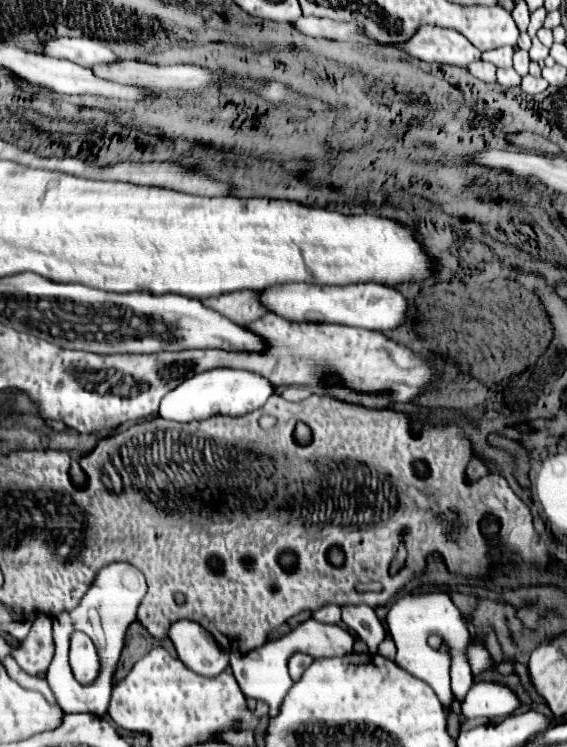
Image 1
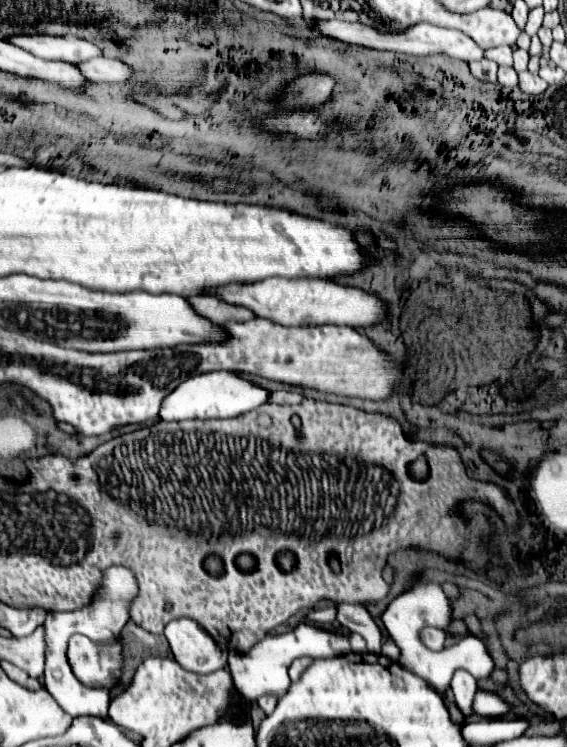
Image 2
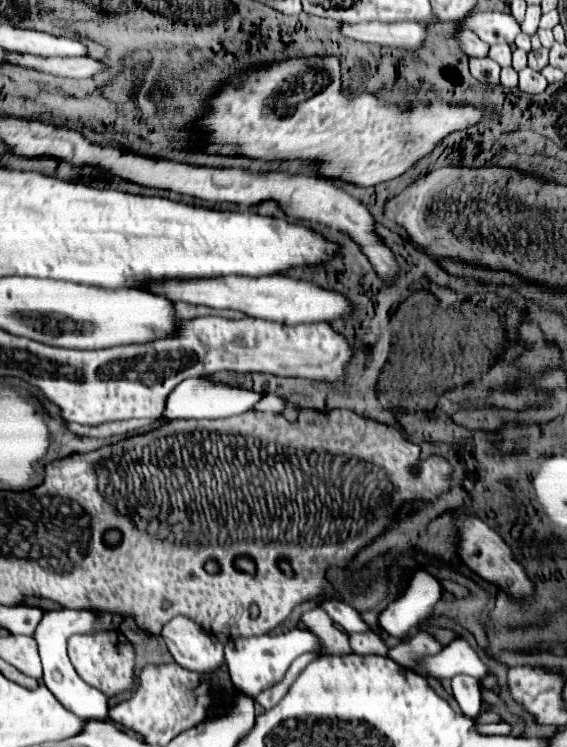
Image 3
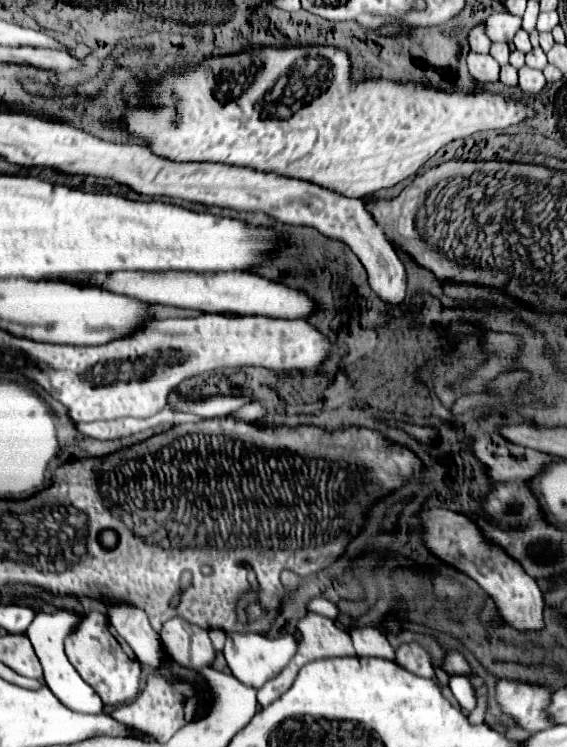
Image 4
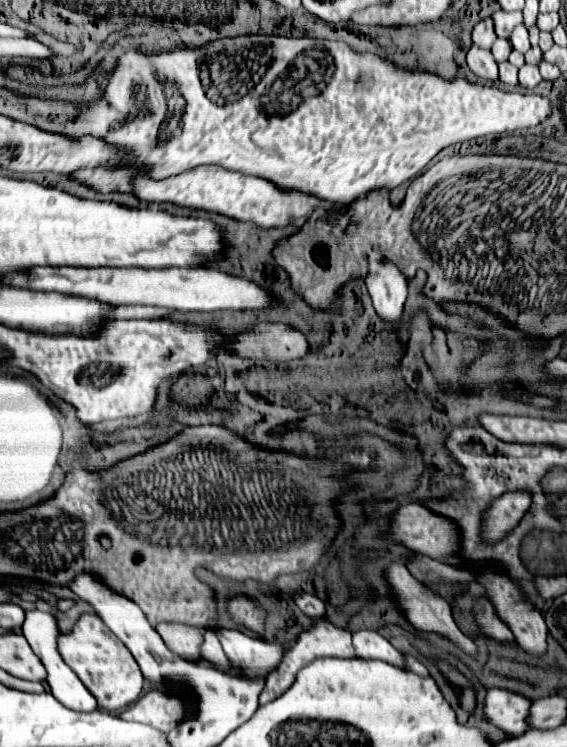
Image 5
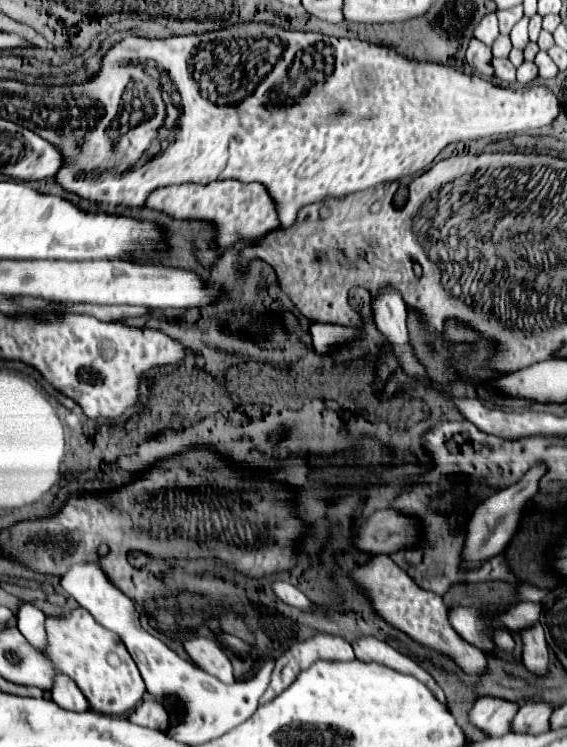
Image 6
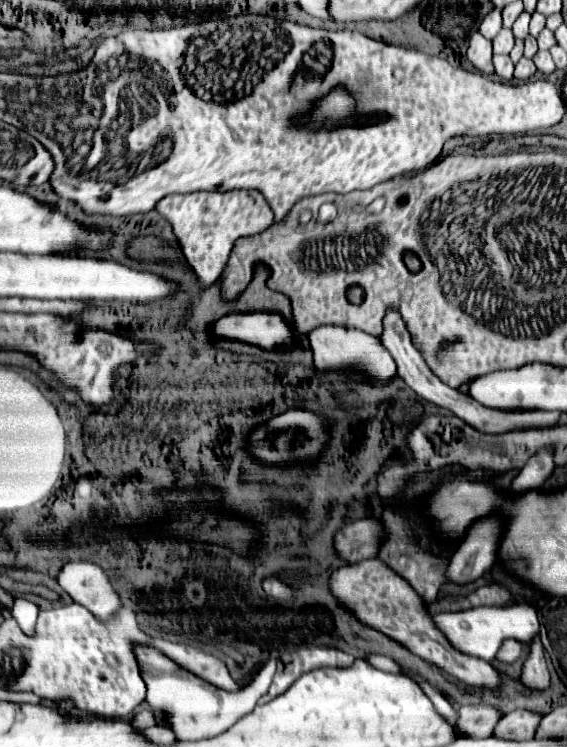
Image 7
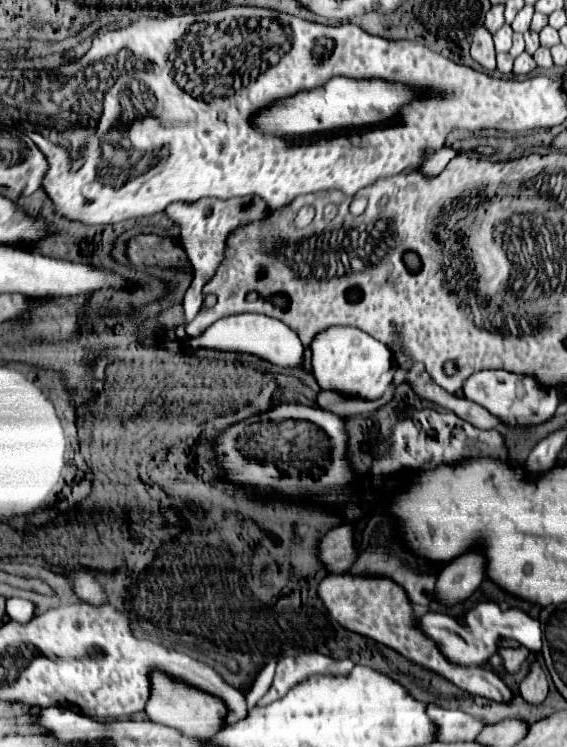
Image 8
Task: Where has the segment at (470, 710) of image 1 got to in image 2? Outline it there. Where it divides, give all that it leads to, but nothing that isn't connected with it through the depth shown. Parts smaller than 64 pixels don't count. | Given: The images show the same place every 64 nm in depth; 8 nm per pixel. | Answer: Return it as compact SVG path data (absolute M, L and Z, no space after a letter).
M476 690L472 710L478 716L504 716L510 712L510 704L496 692L490 690Z

